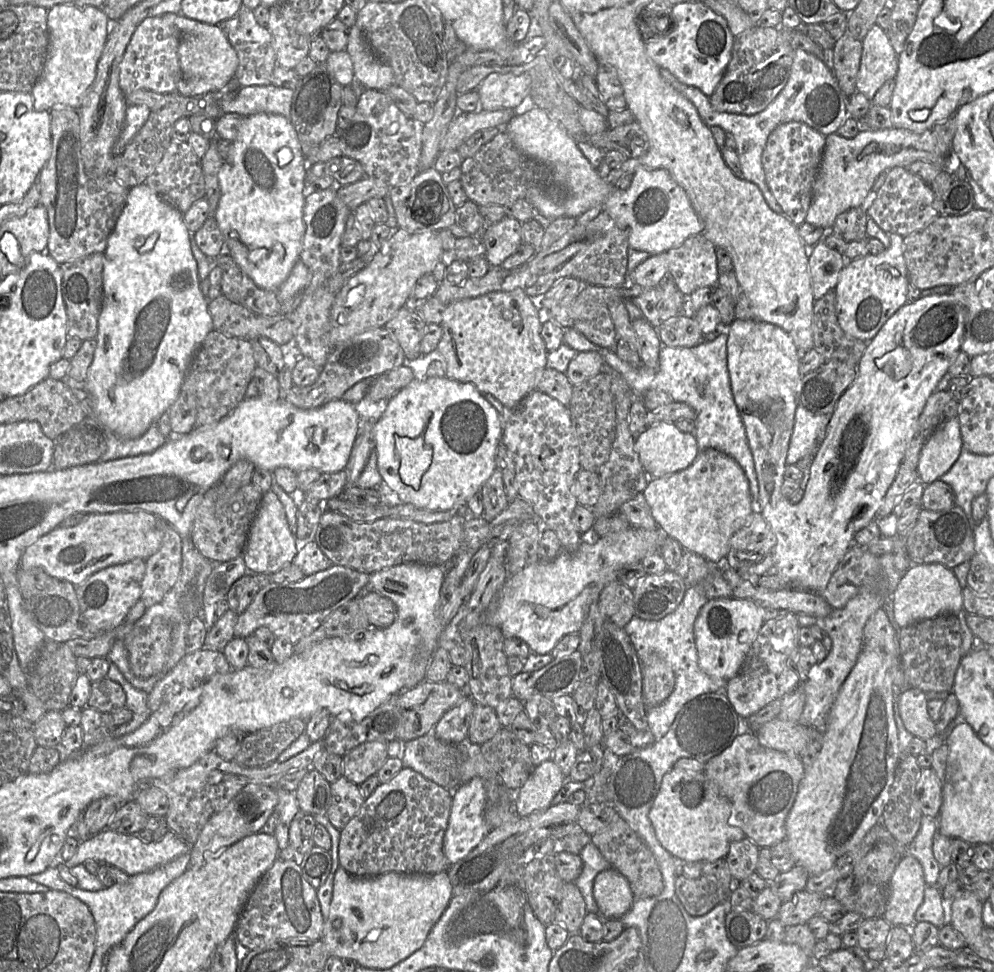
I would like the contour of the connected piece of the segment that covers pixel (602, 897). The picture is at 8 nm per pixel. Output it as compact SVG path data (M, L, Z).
M614 868L597 874L593 882L593 897L605 919L619 919L634 902L628 880Z

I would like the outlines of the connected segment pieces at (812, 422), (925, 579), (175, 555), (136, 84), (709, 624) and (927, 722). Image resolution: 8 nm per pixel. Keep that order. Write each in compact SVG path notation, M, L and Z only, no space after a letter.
M799 403L795 411L794 427L788 446L787 465L796 465L806 455L813 453L816 455L825 437L830 416L813 413Z
M940 563L912 564L892 593L894 620L898 627L963 609L962 588L952 569Z
M163 521L163 538L159 550L145 560L140 600L146 608L159 603L178 580L182 567L182 538Z
M163 15L148 16L136 28L119 67L119 87L126 95L137 90L151 90L160 94L175 92L181 79L178 48L181 33Z
M710 599L694 623L698 663L707 675L729 681L740 671L745 656L764 623L764 608L747 599Z
M906 687L898 697L902 722L912 735L923 740L932 740L938 735L936 725L928 714L927 695L920 689Z

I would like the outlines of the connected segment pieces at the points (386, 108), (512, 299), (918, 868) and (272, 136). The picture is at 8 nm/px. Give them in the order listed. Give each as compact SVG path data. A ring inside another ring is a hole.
M365 89L358 98L351 122L345 128L337 128L335 135L341 140L342 156L357 160L363 166L365 176L380 179L392 188L409 182L421 171L423 128L424 123L408 118L384 91Z
M523 290L509 292L490 292L475 298L455 301L446 306L443 330L437 350L443 357L445 376L462 382L471 383L481 393L493 395L507 409L513 409L524 397L535 389L537 377L546 368L547 350L540 335L542 319L539 304Z
M909 853L904 854L896 866L889 884L889 895L883 918L892 926L912 927L915 913L924 898L926 886L923 867L920 862Z
M269 113L244 116L238 134L231 143L229 154L219 170L220 199L213 216L224 236L225 252L233 257L257 286L265 290L276 292L299 260L305 232L303 210L306 173L307 160L289 118ZM281 148L289 148L293 154L292 160L285 166L281 166L277 158L277 152Z

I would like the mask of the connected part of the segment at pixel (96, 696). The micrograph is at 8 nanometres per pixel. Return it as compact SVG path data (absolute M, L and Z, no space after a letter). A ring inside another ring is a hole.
M108 677L92 682L87 706L110 713L114 709L124 707L125 704L126 694L119 683Z

